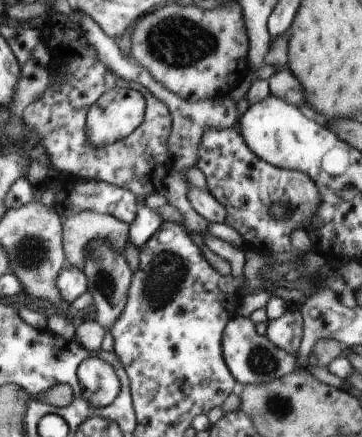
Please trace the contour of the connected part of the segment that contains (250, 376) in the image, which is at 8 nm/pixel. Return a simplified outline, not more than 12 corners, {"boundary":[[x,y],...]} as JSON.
{"boundary":[[249,317],[225,325],[221,353],[240,386],[298,369]]}

